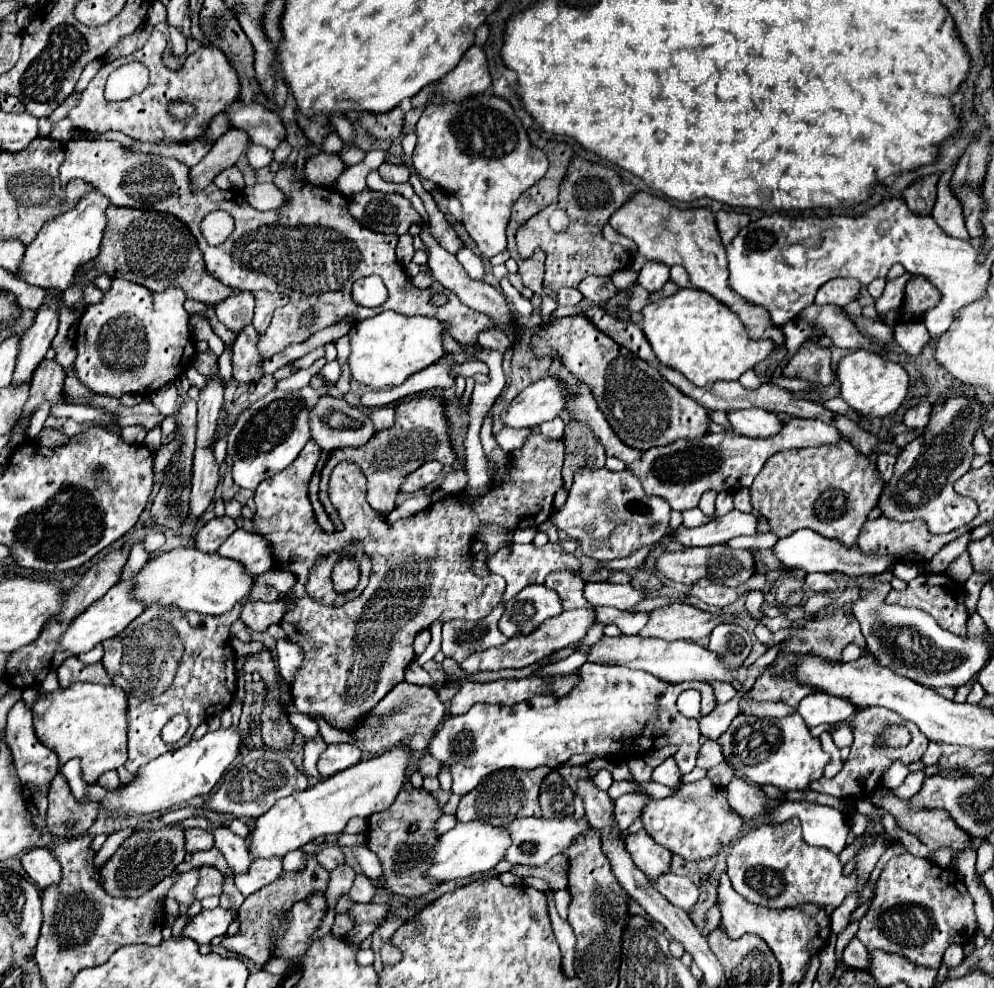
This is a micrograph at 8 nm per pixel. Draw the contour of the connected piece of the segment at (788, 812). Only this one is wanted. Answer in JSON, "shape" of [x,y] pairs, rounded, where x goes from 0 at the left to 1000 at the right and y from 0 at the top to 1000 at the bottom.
{"shape":[[[789,810],[775,818],[773,834],[787,834],[799,826],[805,830],[811,854],[833,858],[839,864],[849,860],[855,832],[847,822],[812,811]]]}

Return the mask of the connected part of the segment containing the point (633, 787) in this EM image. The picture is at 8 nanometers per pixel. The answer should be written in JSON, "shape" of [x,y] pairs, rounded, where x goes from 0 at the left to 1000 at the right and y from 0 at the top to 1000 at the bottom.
{"shape":[[[618,791],[618,794],[614,796],[614,800],[612,800],[612,806],[614,806],[616,810],[620,810],[622,806],[632,804],[632,802],[646,802],[646,804],[650,804],[640,791]]]}

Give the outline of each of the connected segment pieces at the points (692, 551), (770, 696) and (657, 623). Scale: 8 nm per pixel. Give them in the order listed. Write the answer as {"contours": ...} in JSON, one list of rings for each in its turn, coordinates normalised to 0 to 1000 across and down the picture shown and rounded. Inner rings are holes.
{"contours":[[[[730,551],[710,553],[710,555],[690,555],[684,559],[668,559],[660,565],[660,577],[672,587],[684,591],[700,591],[704,585],[712,585],[726,593],[744,593],[759,581],[759,565],[753,557],[738,557]]],[[[767,682],[751,706],[761,711],[789,711],[803,717],[803,711],[815,700],[819,700],[815,694],[807,694],[807,690],[799,690],[799,686],[775,686],[775,682]]],[[[678,609],[674,613],[666,613],[654,619],[654,628],[642,640],[646,646],[666,646],[670,650],[678,648],[706,648],[716,640],[718,634],[734,630],[732,623],[724,623],[718,619],[708,619],[692,611]]]]}

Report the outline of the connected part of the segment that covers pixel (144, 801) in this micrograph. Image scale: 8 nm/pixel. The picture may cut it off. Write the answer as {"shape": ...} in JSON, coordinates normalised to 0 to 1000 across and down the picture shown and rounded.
{"shape":[[[235,737],[217,741],[209,741],[201,749],[191,749],[183,757],[175,757],[147,775],[141,775],[135,787],[127,794],[121,794],[117,800],[107,800],[101,794],[87,794],[78,783],[78,769],[70,769],[62,775],[62,783],[68,789],[72,806],[78,812],[99,812],[111,826],[127,828],[127,826],[147,826],[153,822],[169,820],[183,812],[189,812],[197,806],[207,806],[221,789],[225,779],[233,773],[233,769],[241,761],[241,743]]]}

